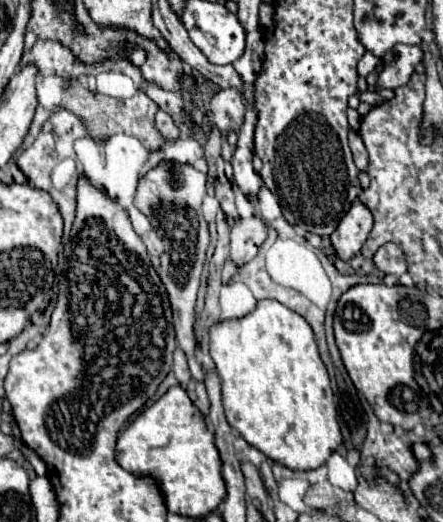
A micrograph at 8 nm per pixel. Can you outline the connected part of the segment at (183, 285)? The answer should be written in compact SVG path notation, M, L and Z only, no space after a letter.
M160 161L154 169L150 169L138 181L138 189L134 195L134 205L150 219L156 233L164 243L162 265L160 265L160 279L168 291L170 309L174 315L176 327L176 341L184 349L188 357L188 365L192 371L194 381L204 381L204 373L194 359L196 339L194 339L194 305L196 305L196 291L200 287L200 275L204 269L206 249L210 245L210 231L204 219L202 201L206 197L206 175L196 171L192 165L182 165L176 161Z

